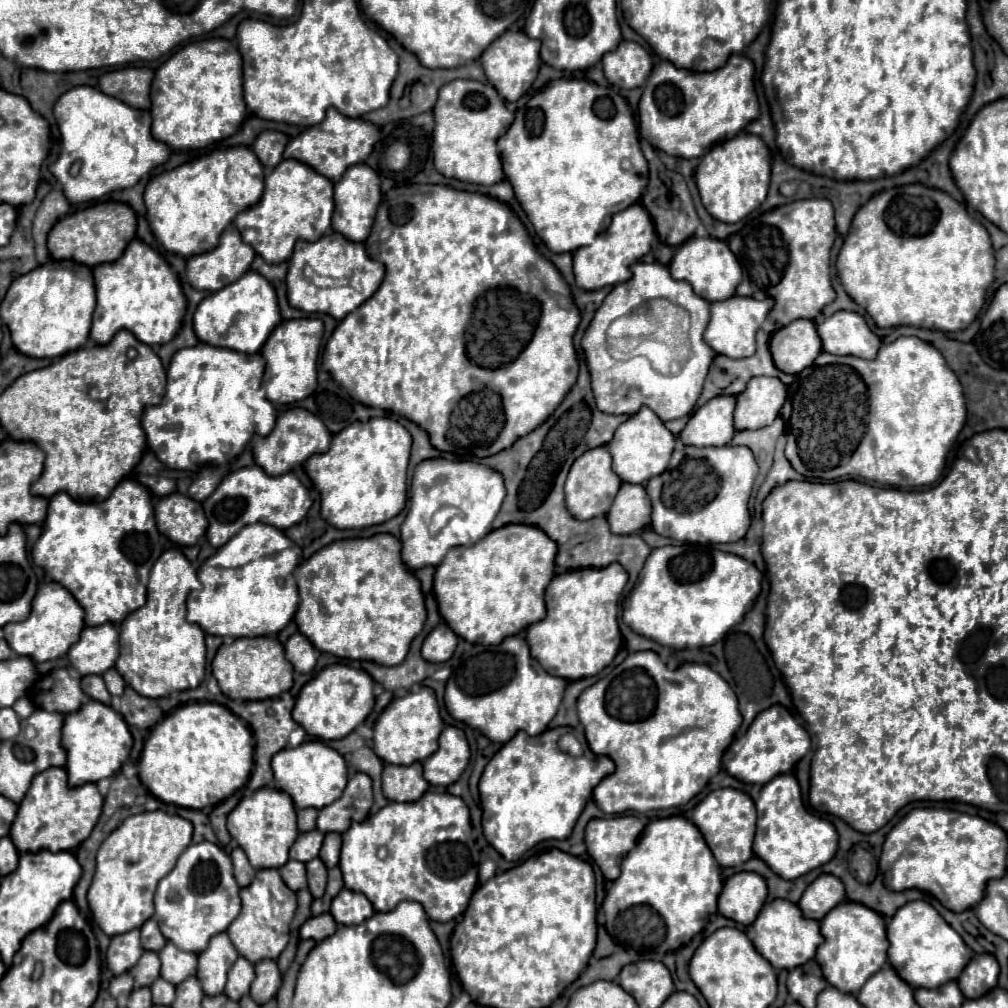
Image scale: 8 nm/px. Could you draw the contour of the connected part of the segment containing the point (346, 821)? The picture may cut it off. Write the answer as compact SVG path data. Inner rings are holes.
M358 771L350 777L342 797L320 809L316 827L322 833L344 833L352 823L362 823L370 815L372 803L372 779Z

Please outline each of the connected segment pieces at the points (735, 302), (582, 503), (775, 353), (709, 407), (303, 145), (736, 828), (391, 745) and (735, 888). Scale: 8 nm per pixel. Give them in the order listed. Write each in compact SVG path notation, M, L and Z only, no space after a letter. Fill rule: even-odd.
M734 295L724 301L714 301L710 305L710 323L704 331L704 341L720 355L732 357L732 359L742 359L750 357L756 351L756 331L764 323L770 307L774 305L772 299L756 301L752 297L740 297Z
M606 447L588 449L584 455L580 455L574 461L574 467L570 469L566 479L566 507L576 519L586 521L604 515L610 509L610 503L618 493L618 487L622 485L622 479L612 471L610 465L612 465L612 457Z
M796 319L770 337L770 353L776 367L792 375L802 367L810 367L820 351L822 341L812 319Z
M716 395L706 405L702 405L686 423L684 431L678 435L684 445L696 447L722 447L728 445L734 435L734 407L736 399L732 395Z
M330 107L330 111L326 111L326 119L322 123L308 127L308 129L300 131L300 135L290 139L290 143L286 145L284 157L298 159L298 161L310 165L312 169L316 169L320 175L326 175L330 181L338 181L350 165L364 163L368 159L368 155L372 153L378 139L380 139L378 125L364 121L364 119L346 117L340 111L336 111L334 107Z
M716 789L708 793L692 811L694 825L702 831L710 851L722 867L742 865L752 857L752 841L756 831L756 809L750 795L738 789Z
M422 687L420 691L408 693L406 697L394 699L388 709L384 709L374 725L374 751L384 763L414 763L424 761L438 749L438 735L442 733L442 719L438 713L436 697L432 689Z
M752 871L734 873L726 879L722 895L718 897L718 913L736 923L750 925L764 905L766 895L768 891L762 875Z

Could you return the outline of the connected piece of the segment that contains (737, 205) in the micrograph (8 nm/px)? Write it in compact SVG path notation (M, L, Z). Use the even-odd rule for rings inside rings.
M752 133L736 137L712 147L696 167L696 185L706 211L724 223L736 223L762 205L770 183L770 151L766 143Z

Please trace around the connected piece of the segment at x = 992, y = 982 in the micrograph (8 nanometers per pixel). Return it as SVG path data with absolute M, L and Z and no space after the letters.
M974 955L958 977L958 985L966 999L976 999L996 987L998 983L998 961L992 955Z

